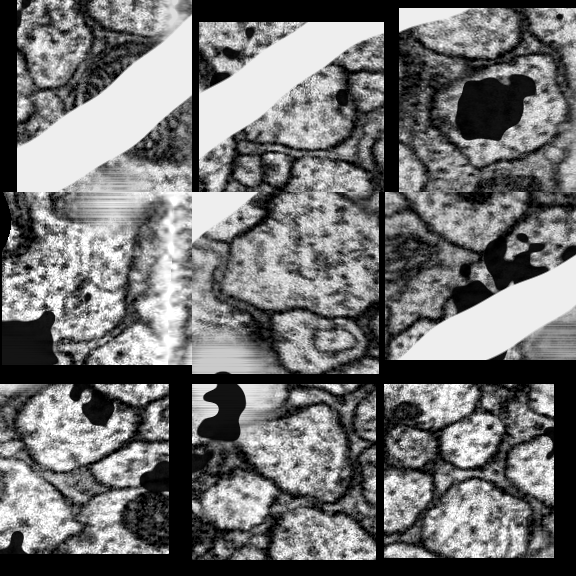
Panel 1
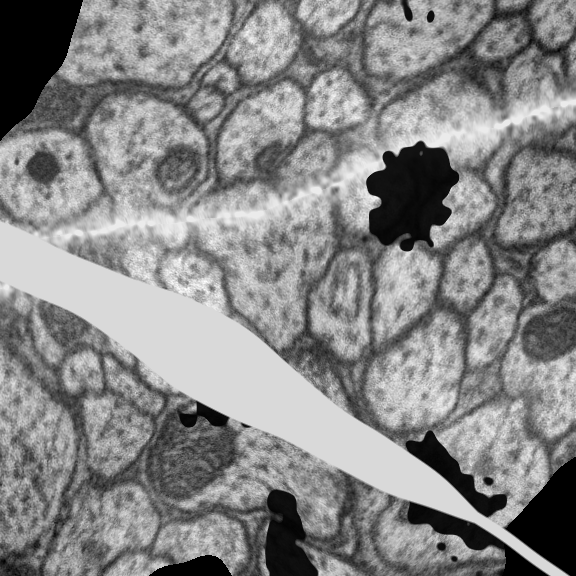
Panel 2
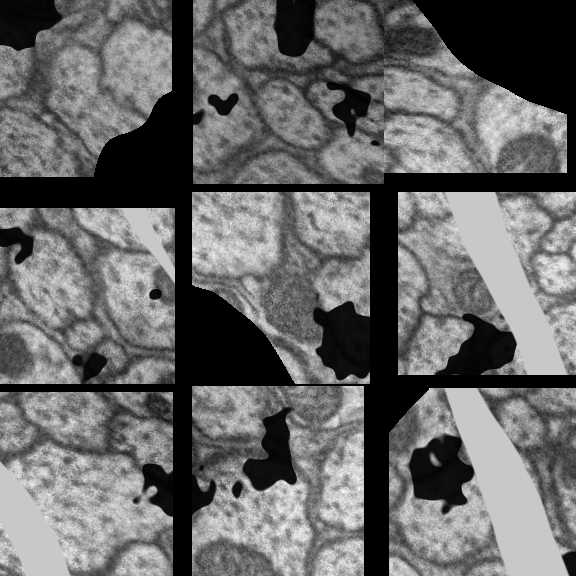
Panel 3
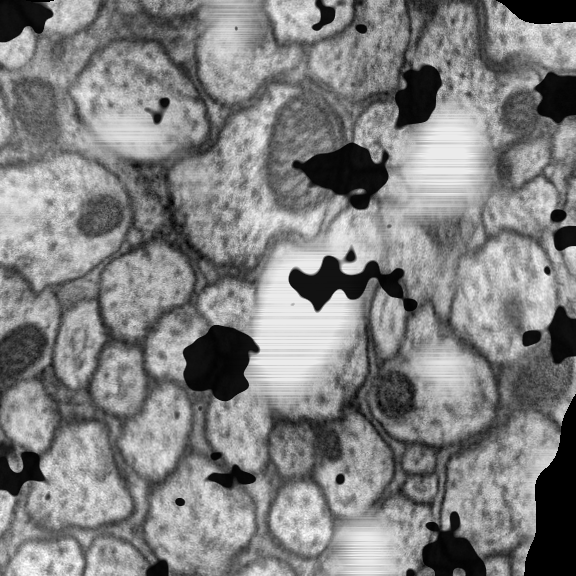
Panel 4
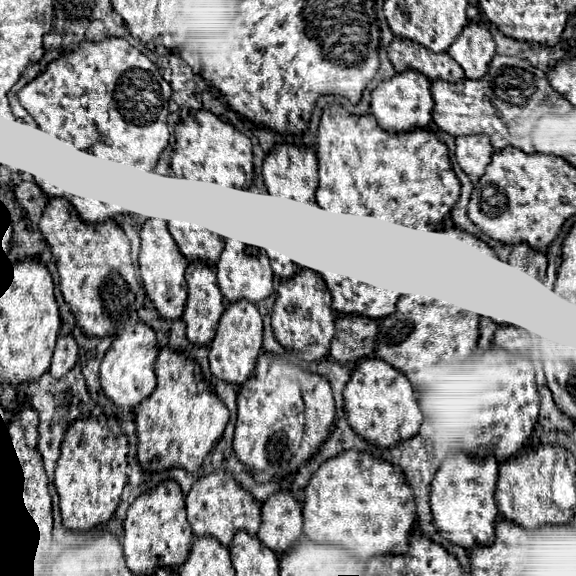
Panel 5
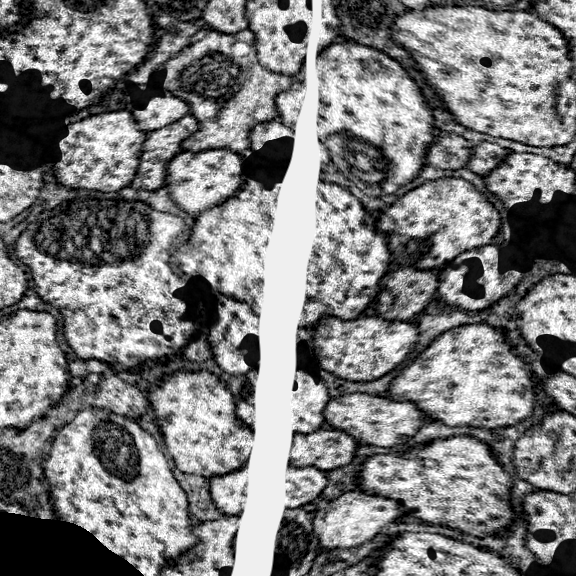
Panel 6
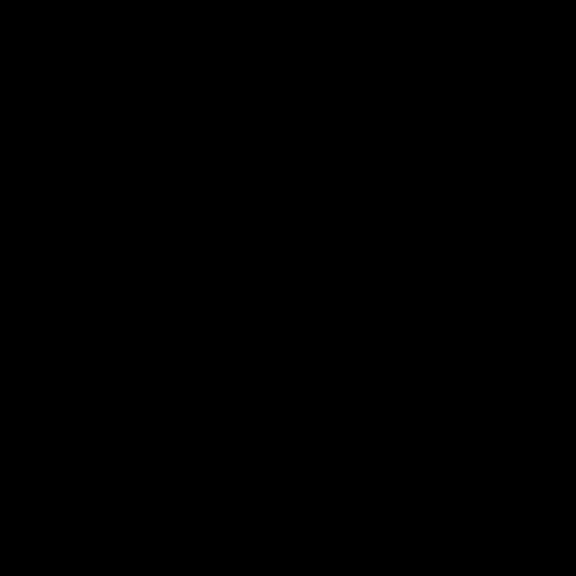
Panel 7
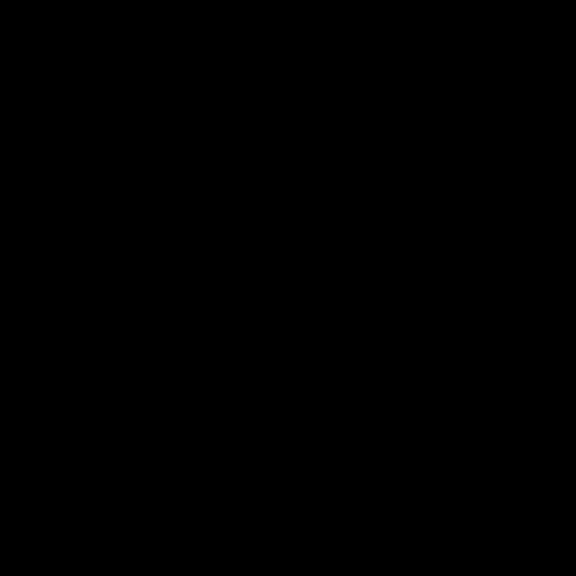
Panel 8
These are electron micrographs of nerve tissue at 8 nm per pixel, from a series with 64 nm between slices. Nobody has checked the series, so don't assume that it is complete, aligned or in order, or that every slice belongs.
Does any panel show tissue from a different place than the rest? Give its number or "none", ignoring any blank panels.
none

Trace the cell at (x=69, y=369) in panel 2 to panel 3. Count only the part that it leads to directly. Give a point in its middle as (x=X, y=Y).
(x=557, y=276)

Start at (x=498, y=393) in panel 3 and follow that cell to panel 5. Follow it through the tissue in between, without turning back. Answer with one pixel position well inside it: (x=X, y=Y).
(x=255, y=566)

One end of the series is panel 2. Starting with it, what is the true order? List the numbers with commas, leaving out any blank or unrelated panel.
2, 1, 4, 6, 5, 3

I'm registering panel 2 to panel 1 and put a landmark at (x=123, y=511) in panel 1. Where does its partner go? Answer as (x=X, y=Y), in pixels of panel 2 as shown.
(x=529, y=355)

